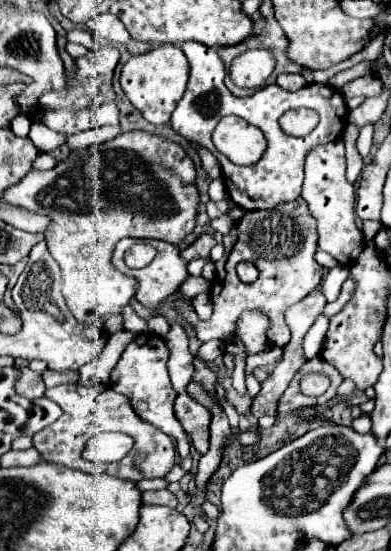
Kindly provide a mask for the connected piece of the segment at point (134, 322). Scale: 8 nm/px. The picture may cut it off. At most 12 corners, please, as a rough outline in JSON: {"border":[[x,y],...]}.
{"border":[[123,307],[125,329],[133,335],[147,333],[147,321],[133,307]]}

